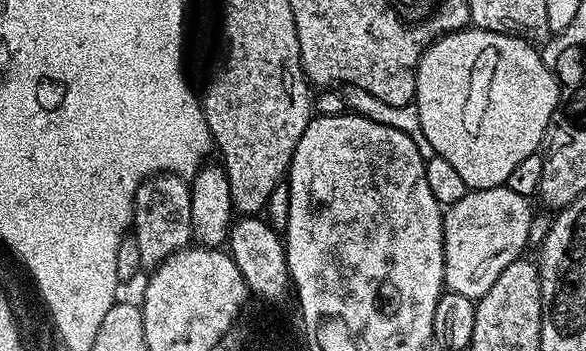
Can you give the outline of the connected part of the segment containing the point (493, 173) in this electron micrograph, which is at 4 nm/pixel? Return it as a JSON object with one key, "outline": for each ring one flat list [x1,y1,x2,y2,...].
{"outline":[[465,28,432,42,416,66,414,105,422,132,426,140,430,140,432,154,449,162,462,175,462,180,466,180,469,190,505,185,510,172,514,172,526,156,537,153,545,141,560,106,560,83,553,67,540,59,535,48,531,41,513,34]]}

